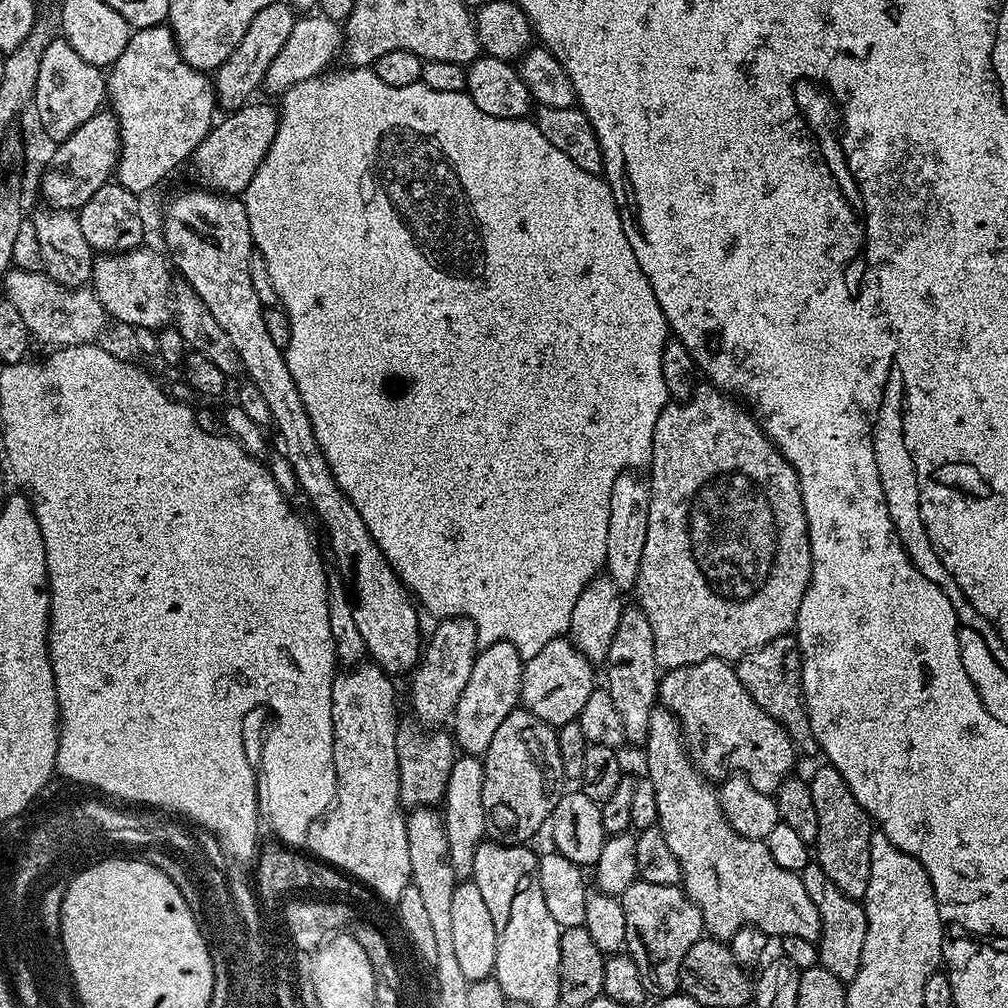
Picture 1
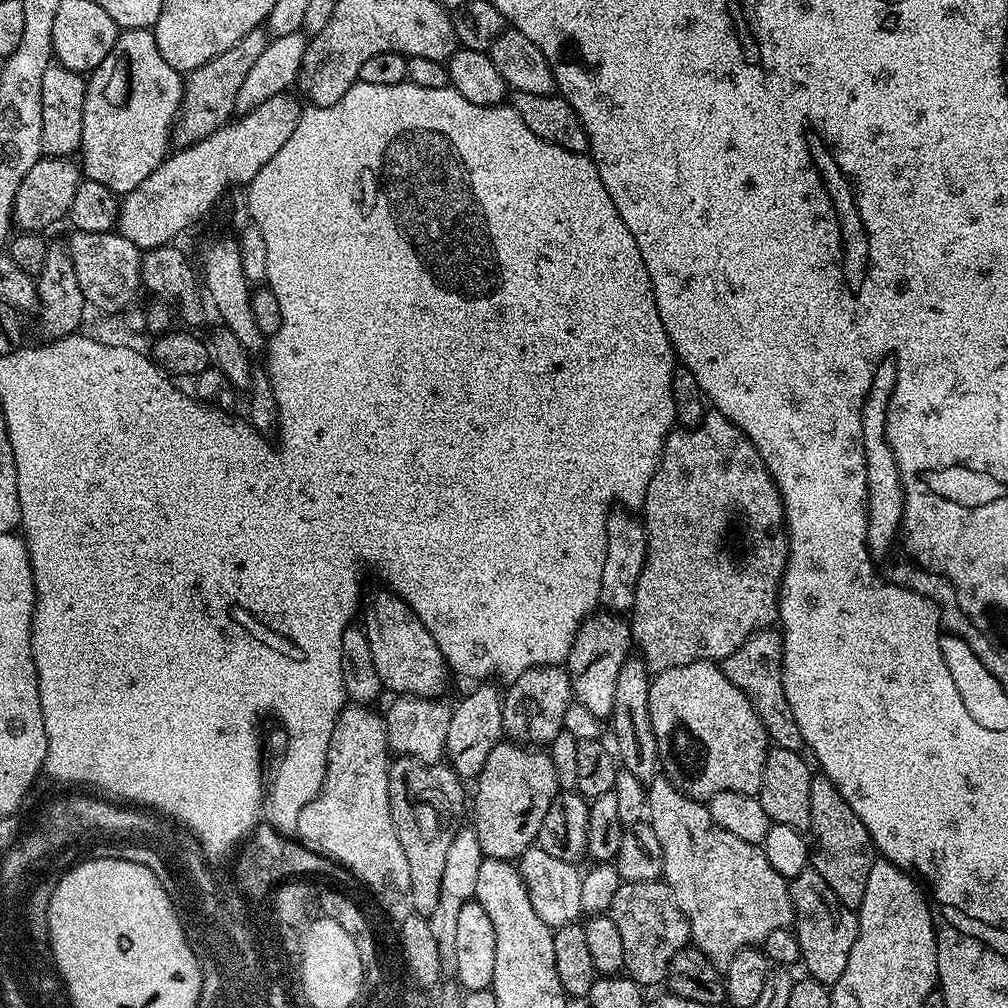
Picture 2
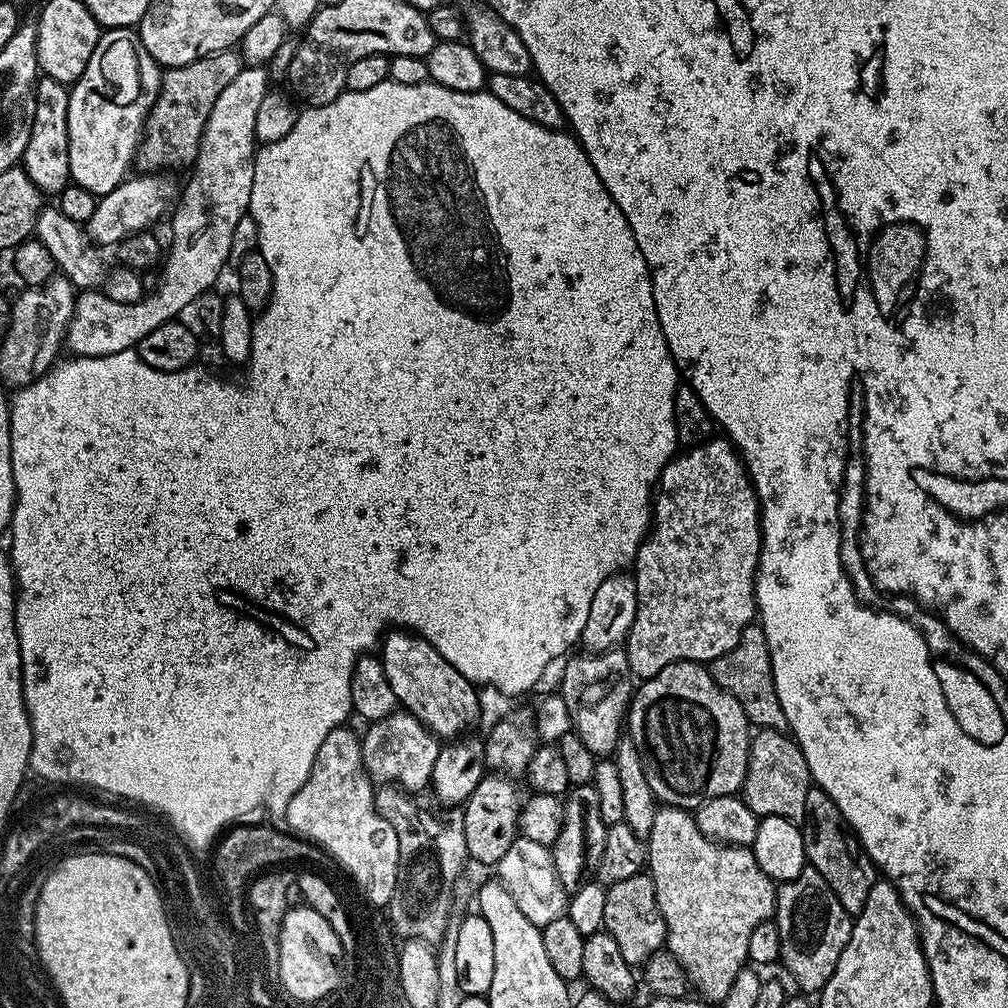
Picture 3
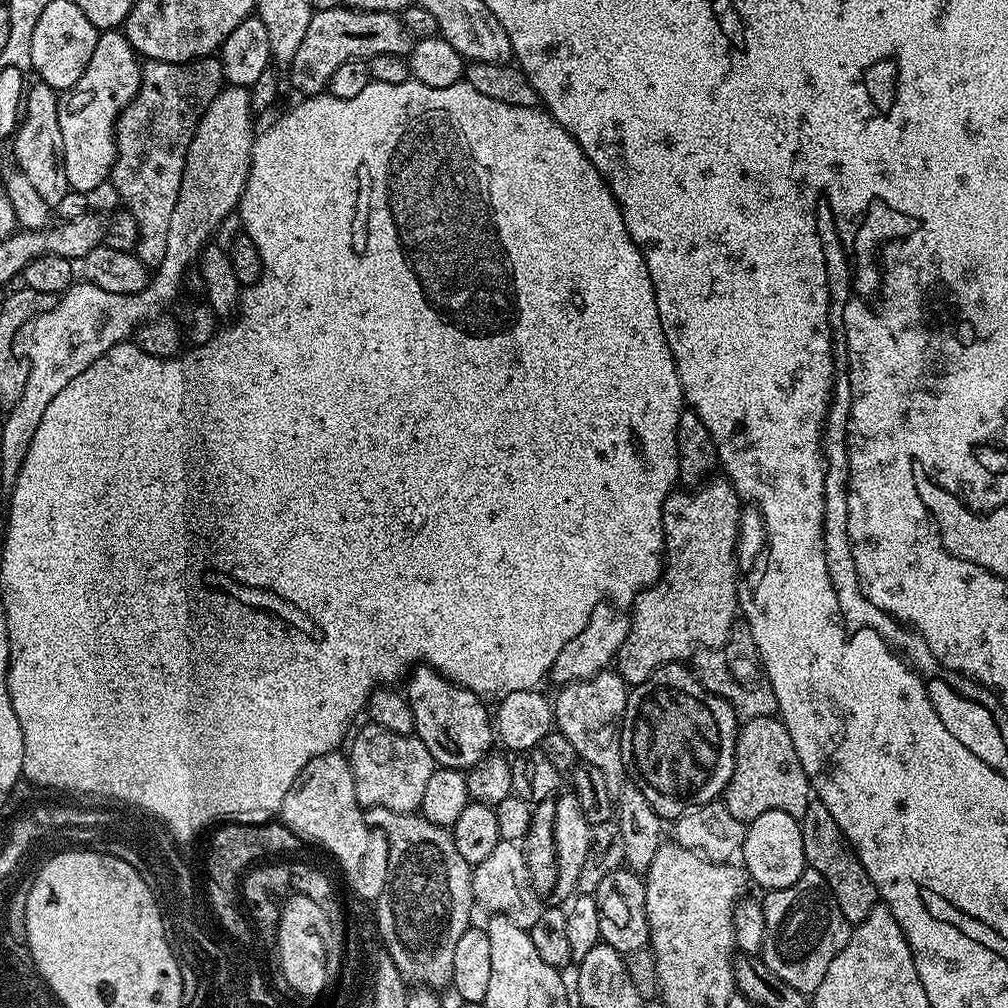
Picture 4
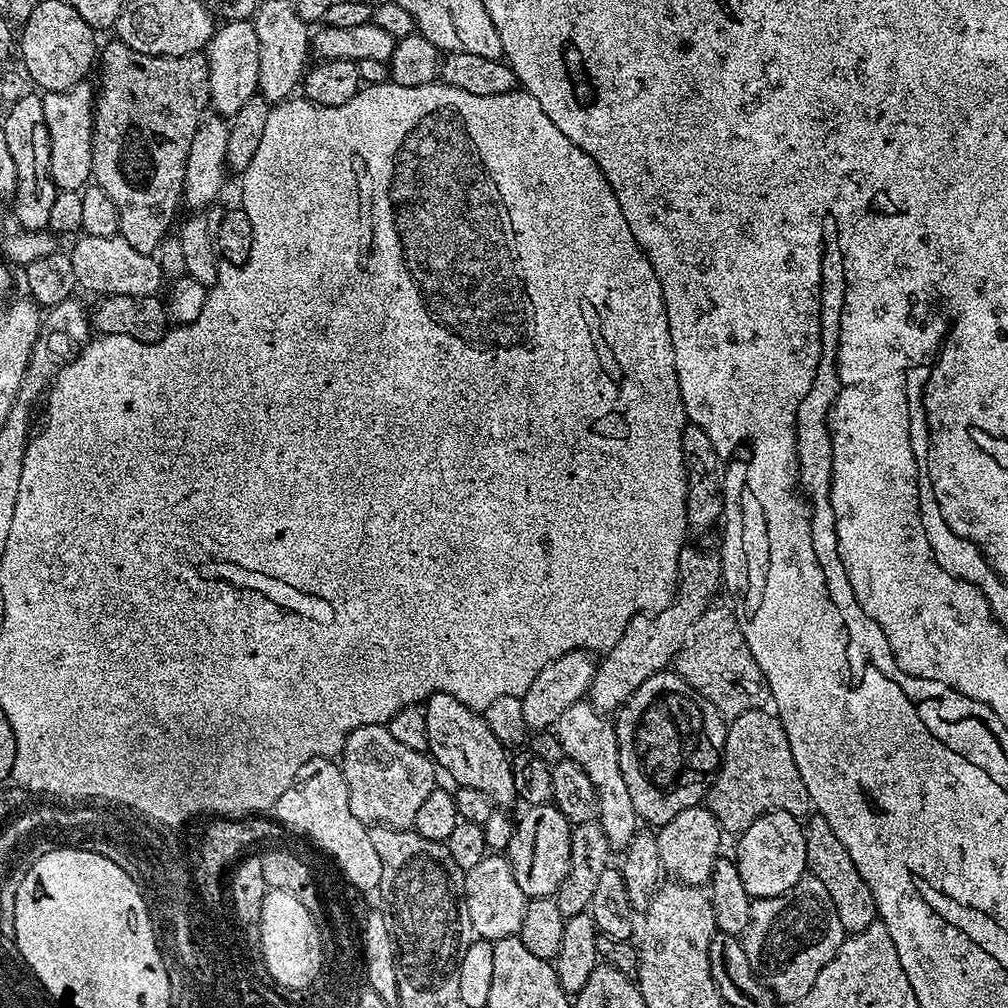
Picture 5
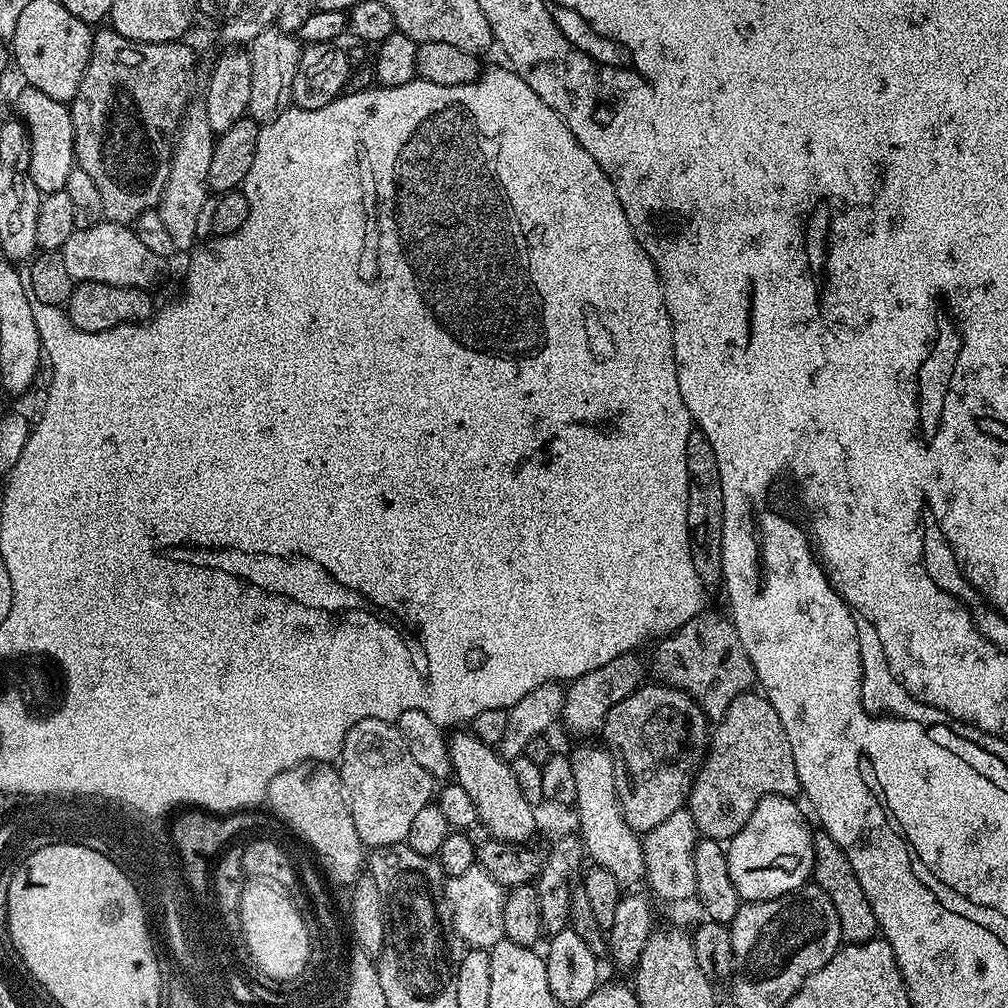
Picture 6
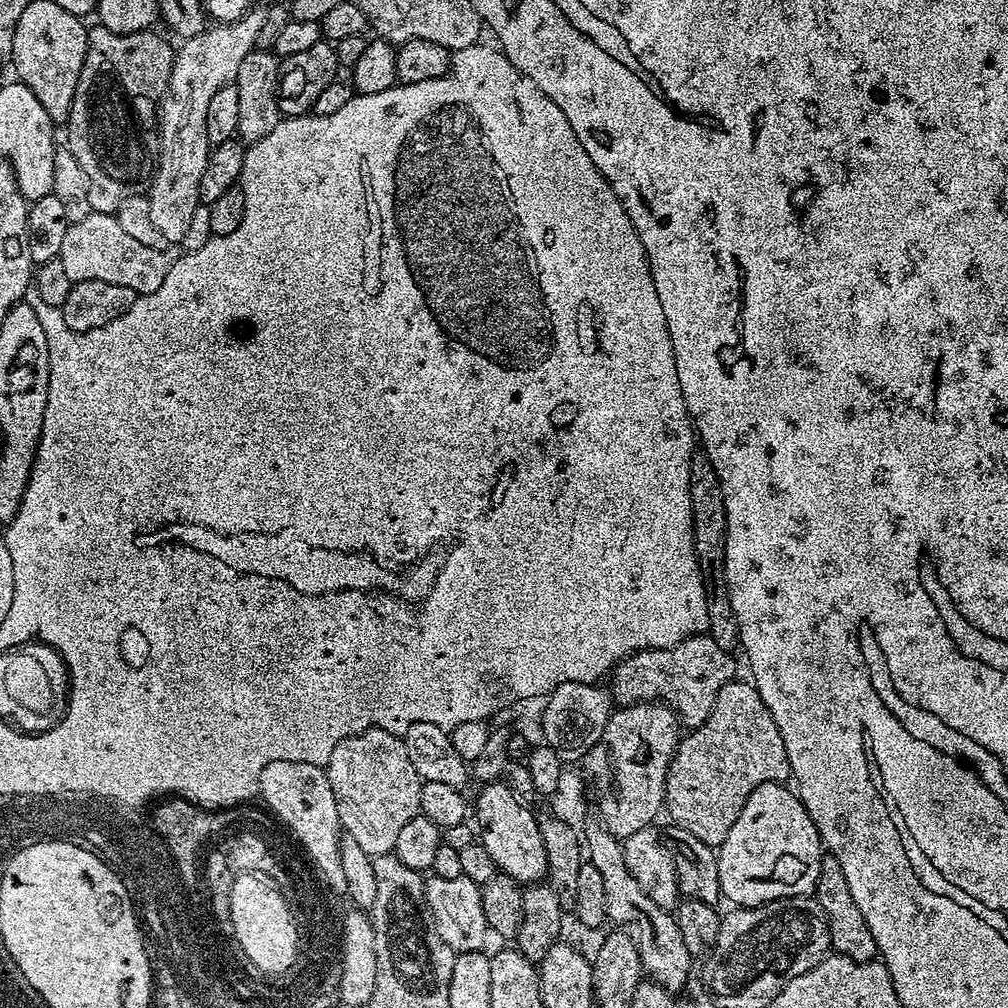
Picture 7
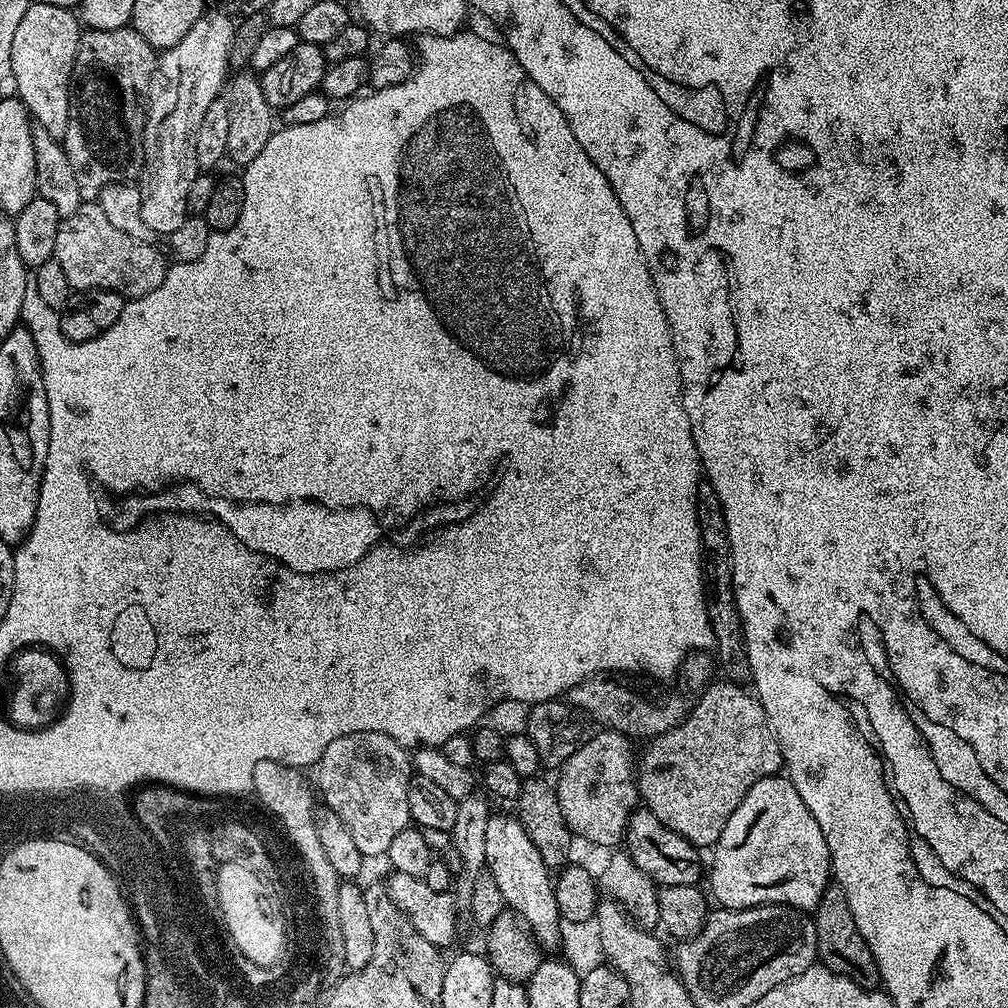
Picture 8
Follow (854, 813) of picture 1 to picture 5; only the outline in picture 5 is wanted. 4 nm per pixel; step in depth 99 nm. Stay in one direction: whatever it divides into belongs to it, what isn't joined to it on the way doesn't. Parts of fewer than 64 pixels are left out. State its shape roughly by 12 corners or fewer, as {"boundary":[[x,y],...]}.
{"boundary":[[826,818],[803,821],[807,871],[845,933],[877,923],[874,894]]}

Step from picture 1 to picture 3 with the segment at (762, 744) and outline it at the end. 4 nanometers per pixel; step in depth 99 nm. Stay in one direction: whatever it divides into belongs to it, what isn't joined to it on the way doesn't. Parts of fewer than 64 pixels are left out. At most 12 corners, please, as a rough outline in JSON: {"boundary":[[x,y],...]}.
{"boundary":[[694,660],[635,689],[626,732],[657,801],[744,787],[738,698]]}

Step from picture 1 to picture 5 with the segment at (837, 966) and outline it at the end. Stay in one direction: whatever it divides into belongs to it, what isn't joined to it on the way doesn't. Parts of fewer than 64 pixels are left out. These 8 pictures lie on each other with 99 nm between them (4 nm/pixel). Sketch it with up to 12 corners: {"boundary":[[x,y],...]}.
{"boundary":[[805,874],[753,899],[742,943],[777,1001],[796,1006],[845,935]]}

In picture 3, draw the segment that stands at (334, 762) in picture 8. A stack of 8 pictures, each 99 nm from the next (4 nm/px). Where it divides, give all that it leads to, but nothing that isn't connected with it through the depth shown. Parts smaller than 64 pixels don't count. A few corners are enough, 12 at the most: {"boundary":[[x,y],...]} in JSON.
{"boundary":[[403,710],[373,720],[360,745],[380,786],[420,794],[442,747]]}

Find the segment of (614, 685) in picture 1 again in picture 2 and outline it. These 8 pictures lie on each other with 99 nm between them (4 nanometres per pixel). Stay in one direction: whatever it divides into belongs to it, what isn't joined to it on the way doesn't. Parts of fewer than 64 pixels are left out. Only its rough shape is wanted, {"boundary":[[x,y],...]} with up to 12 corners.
{"boundary":[[650,669],[618,670],[610,723],[619,763],[634,778],[658,775],[650,726]]}

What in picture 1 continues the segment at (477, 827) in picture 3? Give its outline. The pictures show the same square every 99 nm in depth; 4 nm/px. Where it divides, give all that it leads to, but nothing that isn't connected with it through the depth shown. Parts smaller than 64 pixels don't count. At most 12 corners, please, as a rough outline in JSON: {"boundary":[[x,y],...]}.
{"boundary":[[523,706],[482,761],[487,835],[523,844],[566,788],[557,729]]}

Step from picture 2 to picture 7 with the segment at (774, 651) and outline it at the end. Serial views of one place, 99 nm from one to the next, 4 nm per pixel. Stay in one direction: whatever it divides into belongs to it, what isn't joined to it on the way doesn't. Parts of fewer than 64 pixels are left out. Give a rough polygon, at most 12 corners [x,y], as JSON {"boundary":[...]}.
{"boundary":[[711,634],[633,652],[610,673],[617,705],[667,704],[702,726],[737,675]]}

